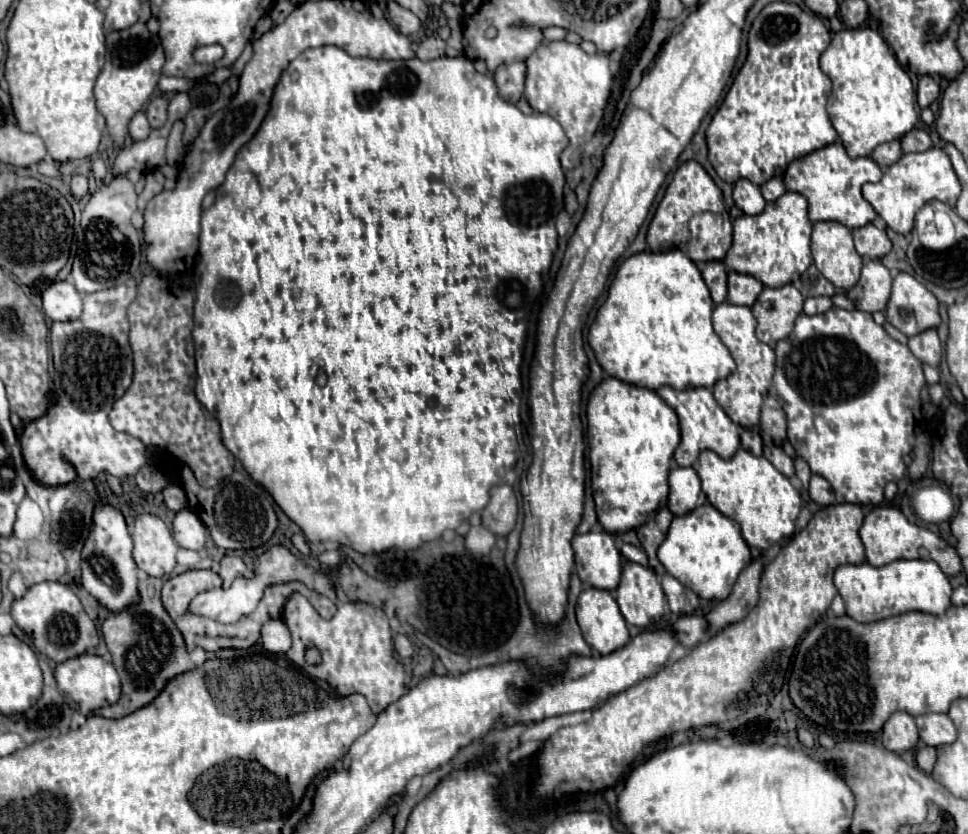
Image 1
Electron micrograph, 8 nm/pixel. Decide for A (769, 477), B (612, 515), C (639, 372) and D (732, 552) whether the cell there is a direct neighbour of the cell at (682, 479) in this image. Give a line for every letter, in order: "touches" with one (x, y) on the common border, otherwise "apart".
A: touches (700, 484)
B: touches (668, 484)
C: apart
D: touches (690, 511)

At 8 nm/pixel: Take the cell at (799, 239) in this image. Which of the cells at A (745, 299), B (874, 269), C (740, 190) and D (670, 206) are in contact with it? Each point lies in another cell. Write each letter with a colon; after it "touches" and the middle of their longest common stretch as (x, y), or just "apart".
A: touches (748, 275)
B: apart
C: touches (757, 213)
D: touches (731, 240)

